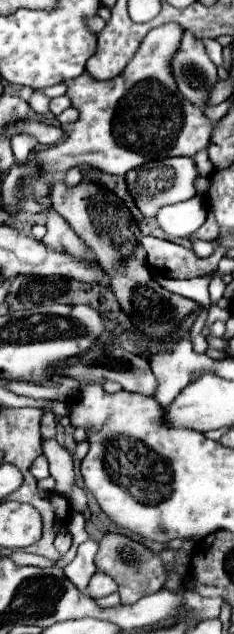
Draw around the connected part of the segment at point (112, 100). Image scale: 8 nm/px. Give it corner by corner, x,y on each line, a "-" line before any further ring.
164,23
156,29
152,29
144,37
138,53
128,63
128,67
110,81
96,81
88,73
84,73
76,79
70,79
66,83
70,87
68,95
72,99
72,105
80,111
80,119
76,123
70,123
64,127
64,131
68,133
66,141
62,141
60,145
40,149
38,153
30,153
26,161
18,161
18,163
28,163
32,159
32,161
36,161
36,165
40,167
40,171
44,175
66,173
68,169
80,167
80,165
82,167
92,165
92,167
112,173
112,175
126,175
126,171
138,169
148,161
156,161
156,159
164,159
164,157
172,157
172,155
192,157
200,149
206,149
208,141
210,141
210,133
212,133
212,121
206,119
206,115
202,115
200,107
192,107
192,103
188,103
180,95
176,81
172,79
172,71
170,71
170,59
176,53
176,47
180,45
182,33
184,31
178,23

